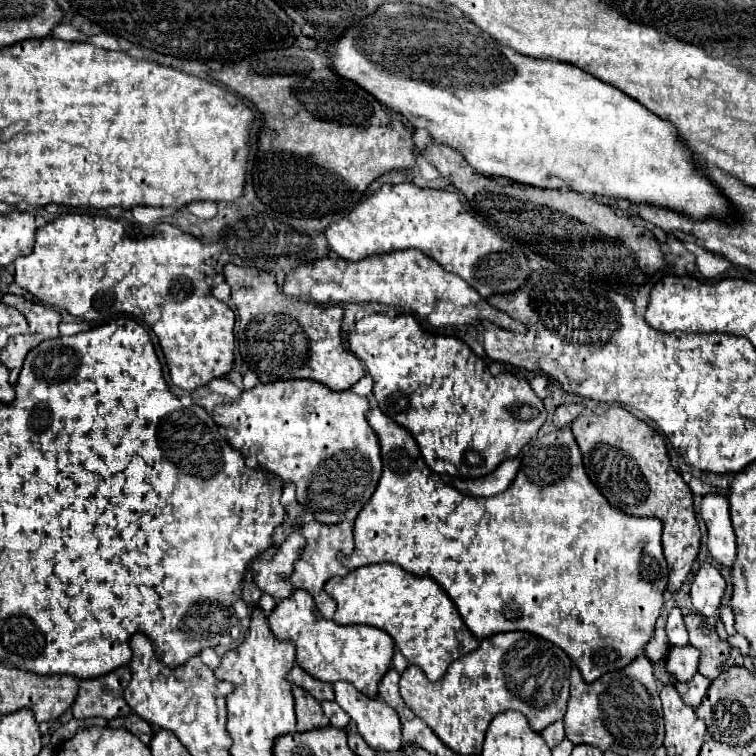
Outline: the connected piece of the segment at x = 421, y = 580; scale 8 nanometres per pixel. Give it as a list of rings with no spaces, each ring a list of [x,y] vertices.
[[[369,564],[347,576],[331,578],[325,584],[325,592],[337,602],[333,618],[337,624],[367,624],[385,630],[395,640],[397,650],[433,682],[443,678],[451,662],[479,646],[451,598],[433,578],[415,576],[397,564]]]

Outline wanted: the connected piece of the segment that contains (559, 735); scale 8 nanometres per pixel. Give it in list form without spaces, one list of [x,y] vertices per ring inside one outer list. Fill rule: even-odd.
[[[555,722],[555,724],[547,726],[547,728],[541,732],[541,736],[545,738],[545,742],[547,742],[547,746],[549,746],[549,748],[555,748],[555,746],[565,738],[563,722]]]

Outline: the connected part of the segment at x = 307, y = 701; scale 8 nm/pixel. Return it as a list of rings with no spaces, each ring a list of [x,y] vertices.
[[[293,688],[293,698],[295,698],[295,712],[297,712],[297,730],[307,732],[315,728],[325,728],[329,726],[329,720],[325,718],[321,704],[311,696],[305,694],[301,688]]]

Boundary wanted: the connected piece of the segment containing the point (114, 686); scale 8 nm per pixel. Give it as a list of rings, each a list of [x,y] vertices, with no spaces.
[[[123,666],[101,678],[81,680],[79,696],[73,704],[73,716],[75,718],[101,716],[107,720],[129,716],[131,708],[123,698],[125,680],[129,678],[131,678],[131,670],[129,666]]]

